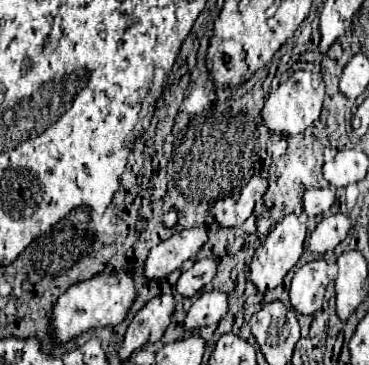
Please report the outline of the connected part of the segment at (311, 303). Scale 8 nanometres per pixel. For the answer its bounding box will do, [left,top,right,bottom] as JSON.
[289,258,329,314]

